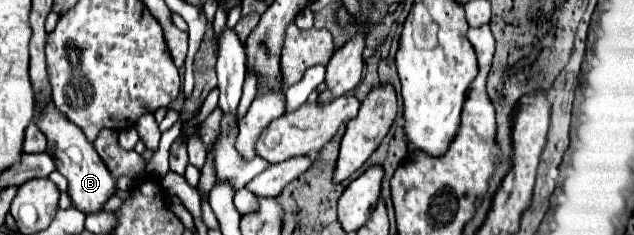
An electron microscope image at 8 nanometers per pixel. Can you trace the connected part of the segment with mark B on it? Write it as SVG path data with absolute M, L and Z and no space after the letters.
M47 106L47 114L43 114L43 118L39 118L37 122L39 130L47 136L47 150L49 154L55 158L55 164L57 164L57 170L67 178L69 182L69 188L67 188L67 194L71 198L71 204L73 208L77 208L79 212L83 214L95 214L95 212L101 212L105 202L115 194L115 178L111 176L111 172L107 170L107 166L103 164L103 160L99 158L99 154L95 152L93 144L83 140L83 132L67 122L53 106Z

